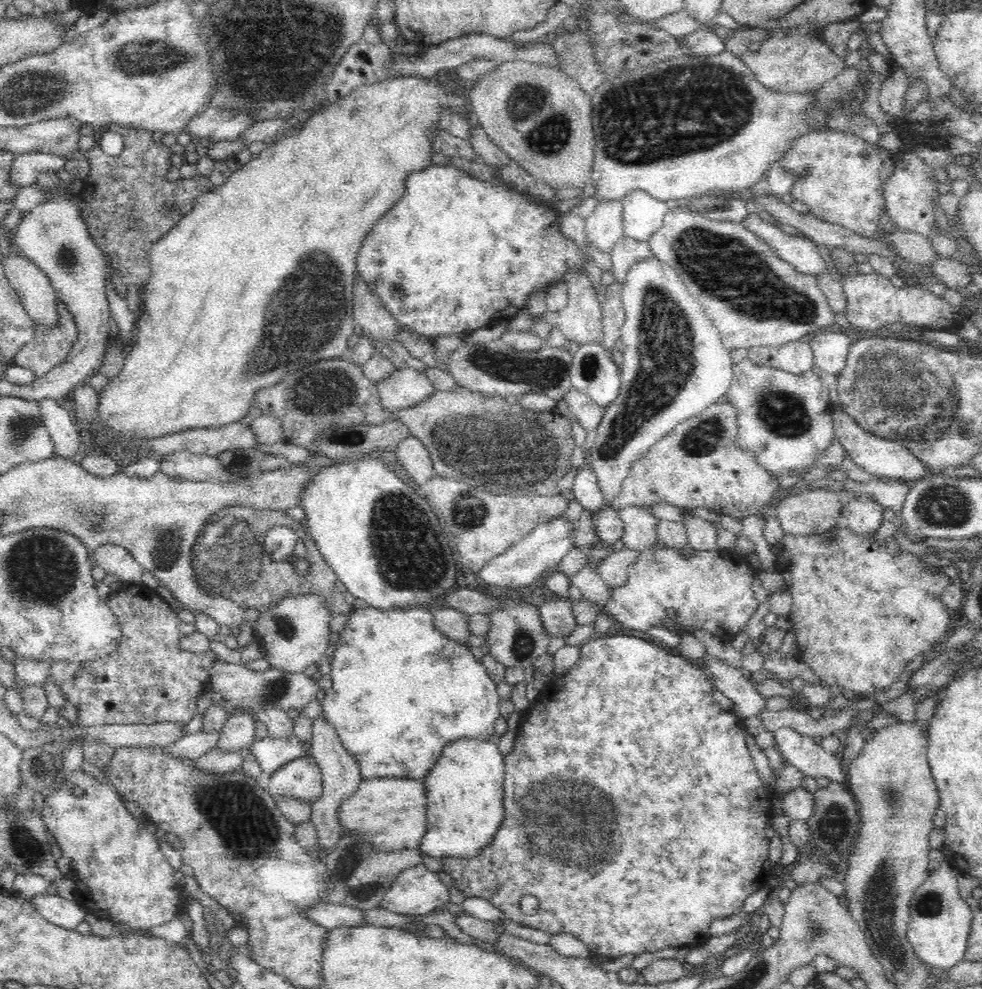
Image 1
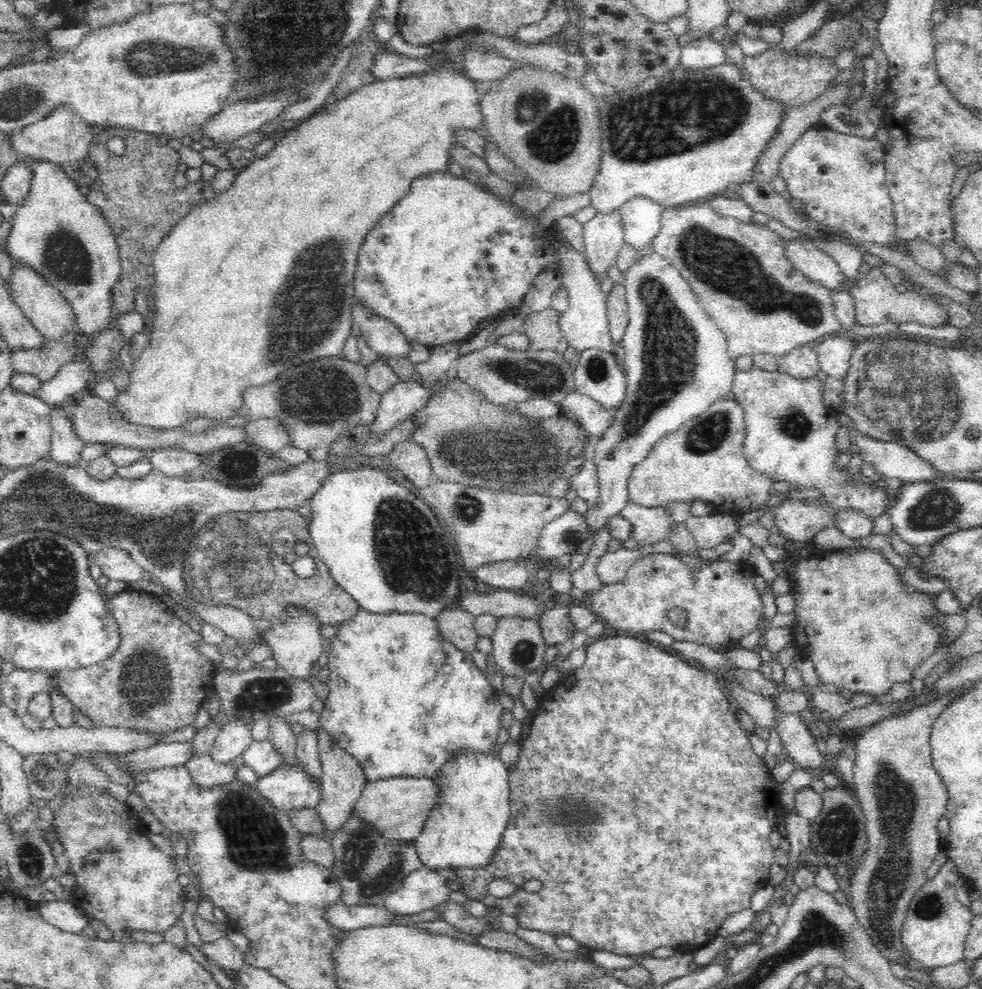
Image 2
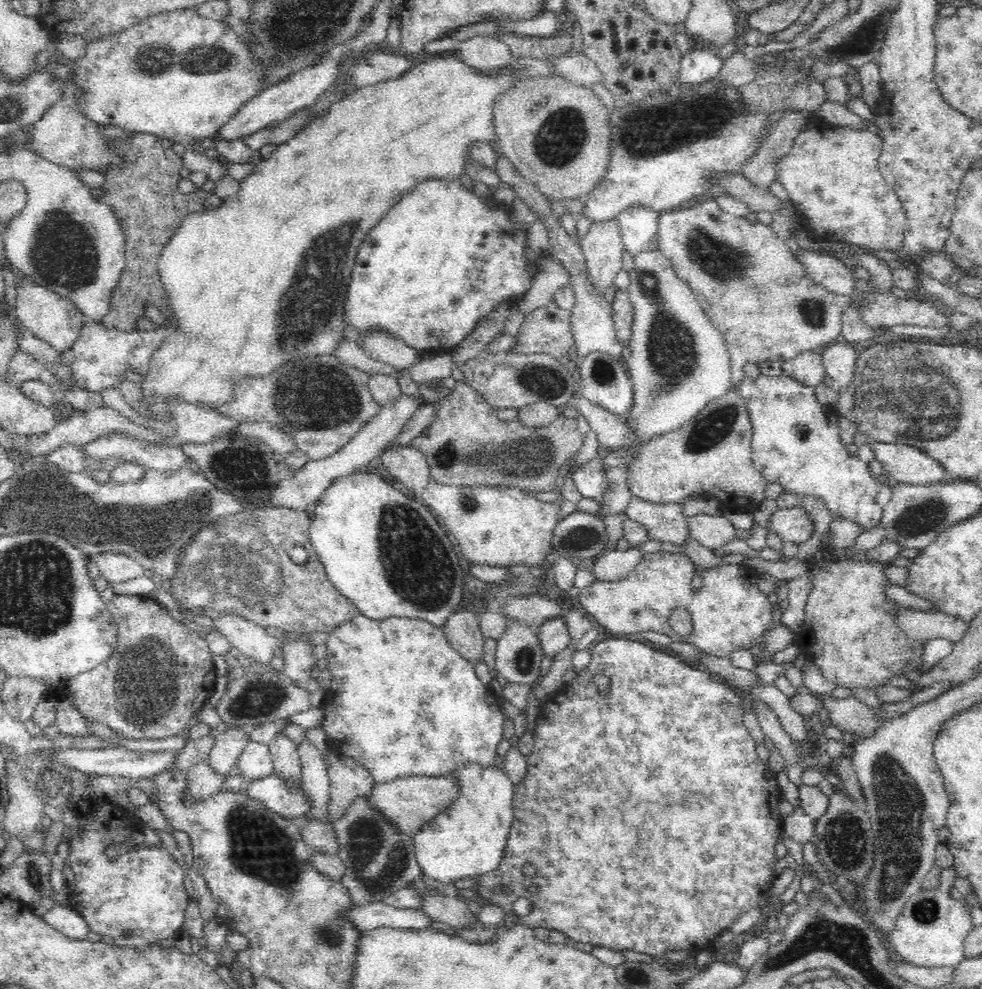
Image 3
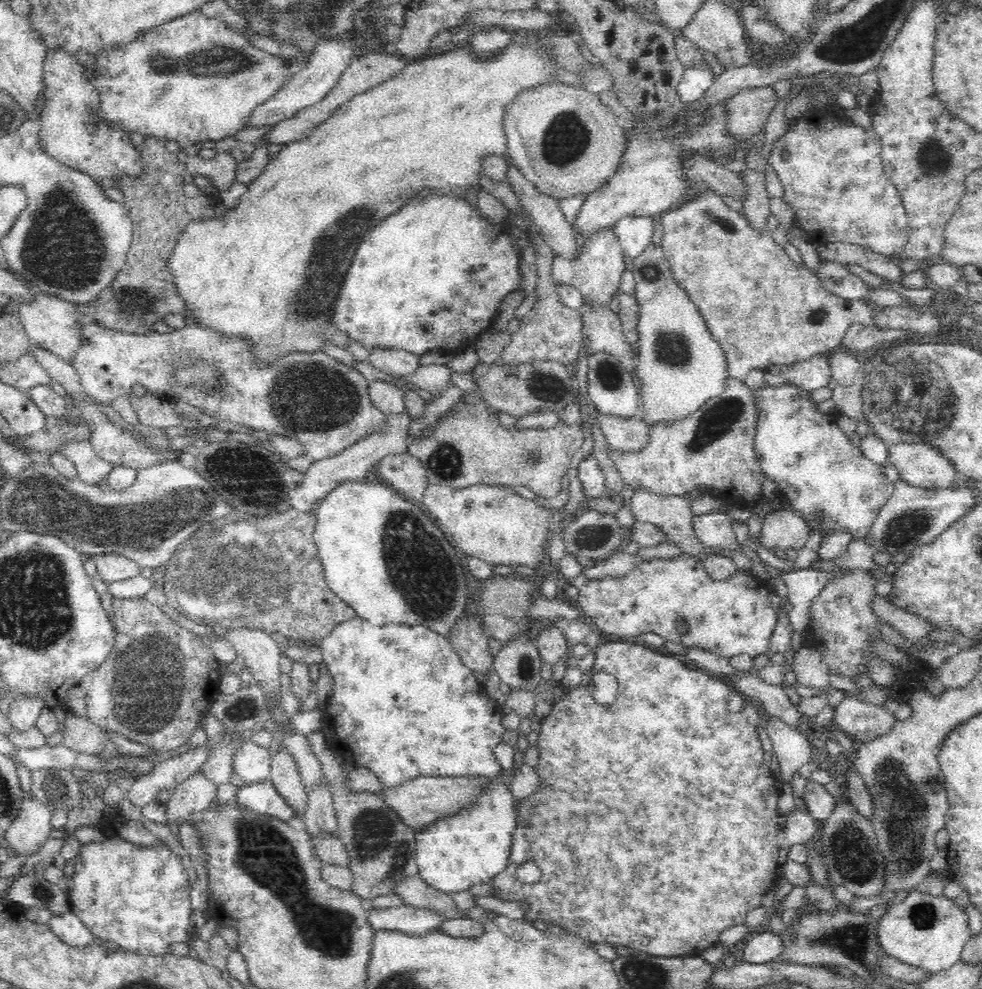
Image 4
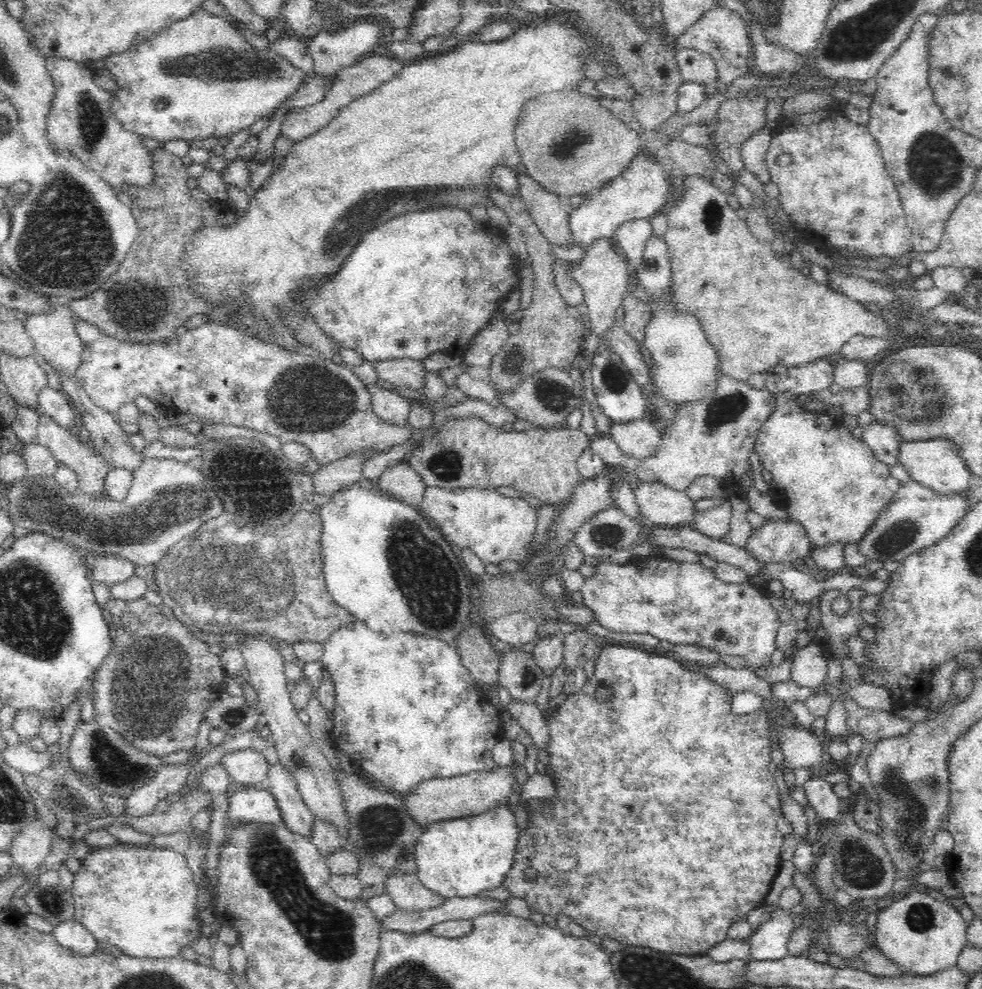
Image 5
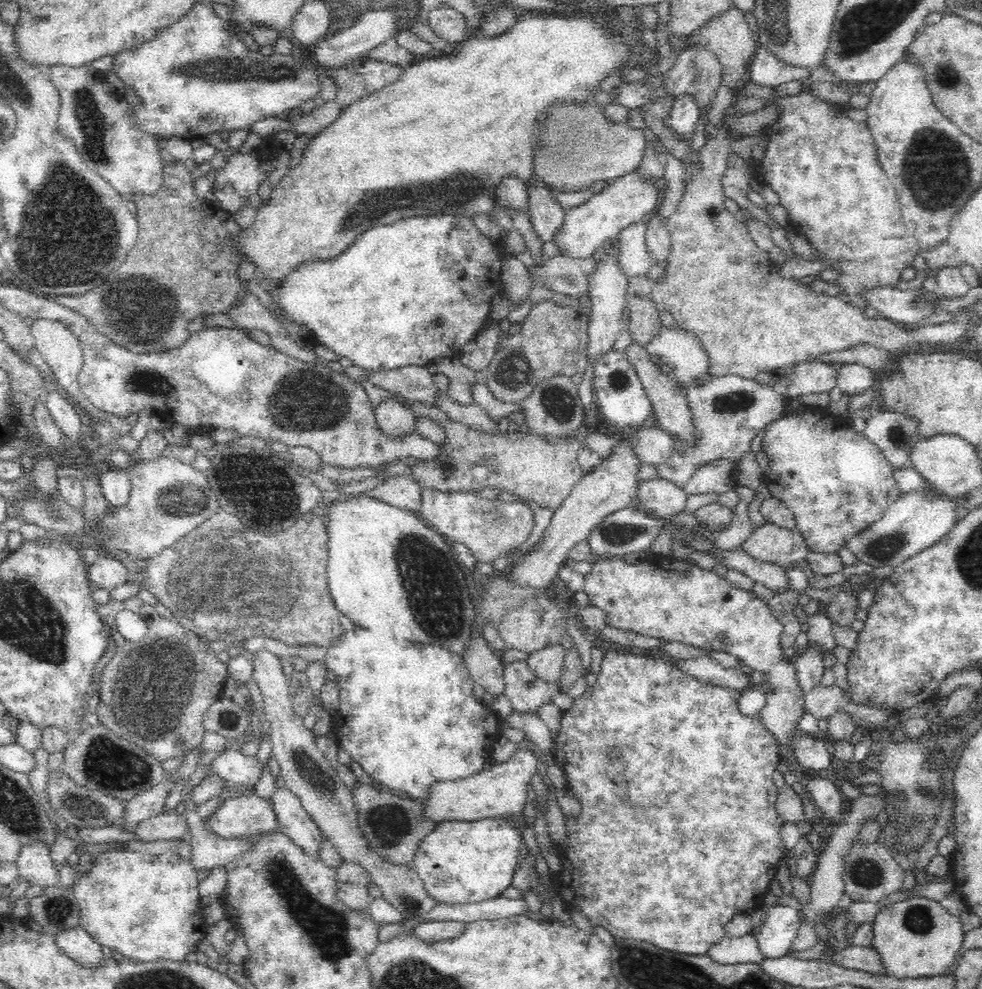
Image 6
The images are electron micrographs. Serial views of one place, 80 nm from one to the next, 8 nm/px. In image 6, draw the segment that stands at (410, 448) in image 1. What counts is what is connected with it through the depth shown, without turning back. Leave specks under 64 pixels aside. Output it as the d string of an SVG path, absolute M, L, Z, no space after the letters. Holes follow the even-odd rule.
M404 469L401 474L392 474L384 479L375 489L367 489L366 494L400 510L417 513L421 508L422 491L423 488L413 479L411 473Z

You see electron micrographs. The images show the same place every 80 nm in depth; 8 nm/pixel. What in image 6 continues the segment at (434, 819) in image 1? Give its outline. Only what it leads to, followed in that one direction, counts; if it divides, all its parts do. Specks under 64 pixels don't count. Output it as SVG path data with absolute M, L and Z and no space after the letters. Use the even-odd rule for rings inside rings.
M486 818L475 822L445 821L436 826L435 831L423 839L413 866L437 904L472 904L480 900L492 900L512 884L512 876L520 864L524 848L519 824L508 819Z

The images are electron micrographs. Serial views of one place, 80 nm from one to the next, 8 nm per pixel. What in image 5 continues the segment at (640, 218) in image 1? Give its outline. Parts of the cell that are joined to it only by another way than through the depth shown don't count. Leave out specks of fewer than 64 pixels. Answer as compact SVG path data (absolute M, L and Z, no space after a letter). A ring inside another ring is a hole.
M649 219L624 222L616 230L614 237L616 237L619 247L624 252L630 273L634 273L638 268L645 251L646 241L652 234L652 225Z

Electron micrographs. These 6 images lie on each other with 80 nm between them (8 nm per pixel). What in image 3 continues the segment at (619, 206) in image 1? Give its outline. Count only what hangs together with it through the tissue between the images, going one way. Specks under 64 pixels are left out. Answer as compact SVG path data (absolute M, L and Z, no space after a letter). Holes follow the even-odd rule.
M617 219L591 224L580 245L590 284L604 295L622 269L625 252Z

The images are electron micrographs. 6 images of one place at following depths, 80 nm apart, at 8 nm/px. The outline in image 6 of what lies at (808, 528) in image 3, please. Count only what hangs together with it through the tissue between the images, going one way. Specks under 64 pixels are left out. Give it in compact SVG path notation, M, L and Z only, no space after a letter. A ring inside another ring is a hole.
M766 523L755 527L753 533L740 545L752 558L778 564L785 569L804 560L810 551L803 534L795 529Z

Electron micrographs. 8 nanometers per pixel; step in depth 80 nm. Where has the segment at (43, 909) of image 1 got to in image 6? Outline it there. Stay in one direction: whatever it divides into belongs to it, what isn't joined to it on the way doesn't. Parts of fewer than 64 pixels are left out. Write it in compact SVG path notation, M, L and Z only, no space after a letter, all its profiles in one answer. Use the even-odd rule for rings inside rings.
M80 926L61 933L55 940L66 955L84 968L98 968L104 958L102 945L94 942L92 936Z

